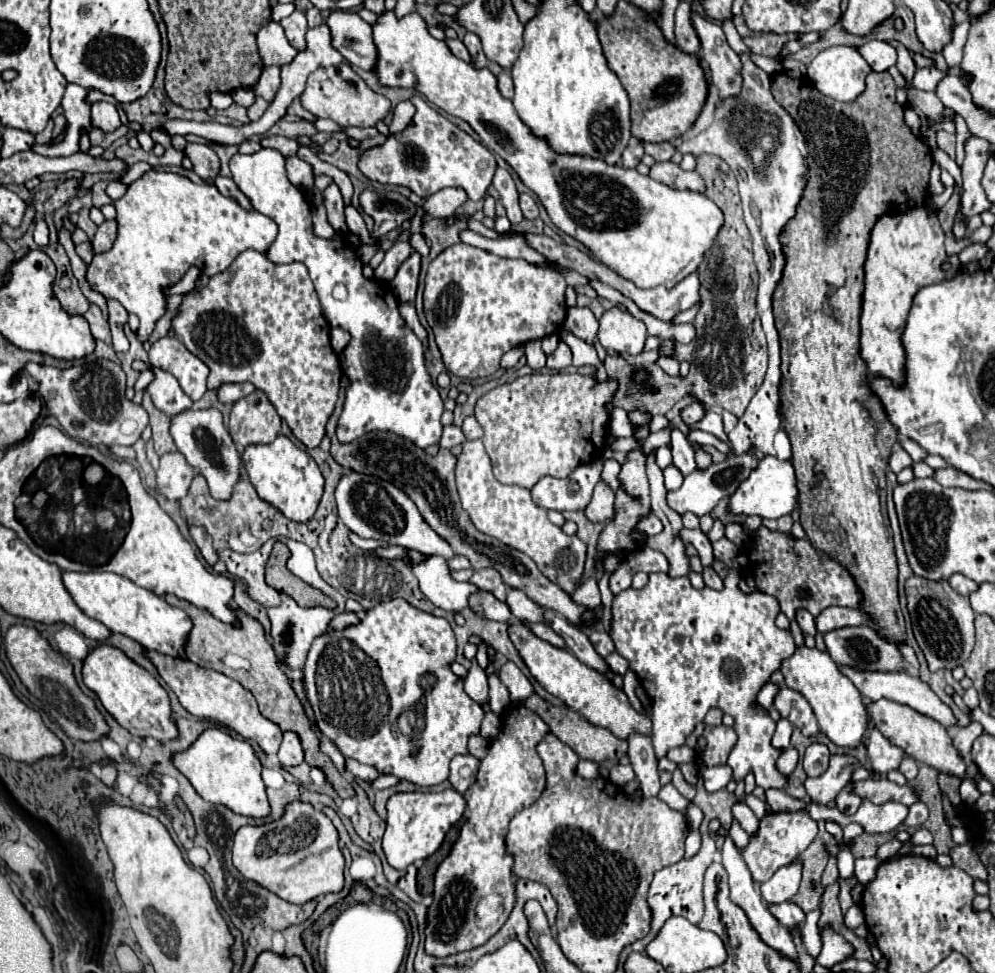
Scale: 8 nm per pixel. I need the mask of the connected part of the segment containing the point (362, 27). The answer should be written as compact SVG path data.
M332 11L326 25L332 31L334 47L344 55L344 59L364 71L374 73L378 49L374 49L372 27L352 11Z

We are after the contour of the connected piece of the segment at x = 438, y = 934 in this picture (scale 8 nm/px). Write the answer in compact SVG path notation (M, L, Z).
M510 705L500 717L500 733L490 743L488 755L480 761L474 785L464 793L468 809L460 837L450 855L440 863L434 877L434 903L428 909L426 953L432 957L448 957L484 945L494 929L480 929L474 919L474 907L490 889L504 895L504 909L512 909L516 901L516 877L512 873L514 857L506 853L506 833L510 819L530 807L546 787L546 773L536 745L550 733L548 725L524 705Z

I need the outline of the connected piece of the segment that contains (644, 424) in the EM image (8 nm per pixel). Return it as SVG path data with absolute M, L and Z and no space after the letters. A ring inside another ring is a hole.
M636 409L636 411L630 411L628 417L630 417L630 423L634 425L634 437L636 437L638 441L646 439L646 437L650 435L650 421L652 421L652 415Z

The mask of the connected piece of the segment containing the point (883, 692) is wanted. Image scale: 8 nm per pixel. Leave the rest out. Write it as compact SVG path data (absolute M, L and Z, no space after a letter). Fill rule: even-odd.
M840 667L840 671L858 687L858 691L870 699L870 701L878 701L878 699L890 699L896 701L900 705L908 705L910 709L936 719L938 723L942 723L944 727L950 727L956 723L950 707L946 707L932 691L926 683L922 683L918 677L910 677L906 673L862 673L858 669L850 669L850 667Z

